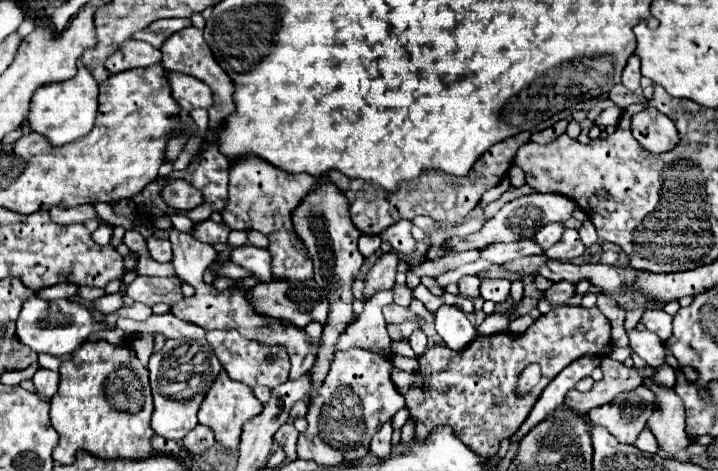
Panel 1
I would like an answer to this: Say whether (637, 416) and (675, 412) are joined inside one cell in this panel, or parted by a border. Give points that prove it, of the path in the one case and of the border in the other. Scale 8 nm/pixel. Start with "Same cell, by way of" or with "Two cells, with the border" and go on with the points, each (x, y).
Two cells, with the border (644, 387), (647, 387), (654, 393), (653, 399), (655, 403), (653, 414), (651, 415), (651, 418), (648, 420), (647, 426)

